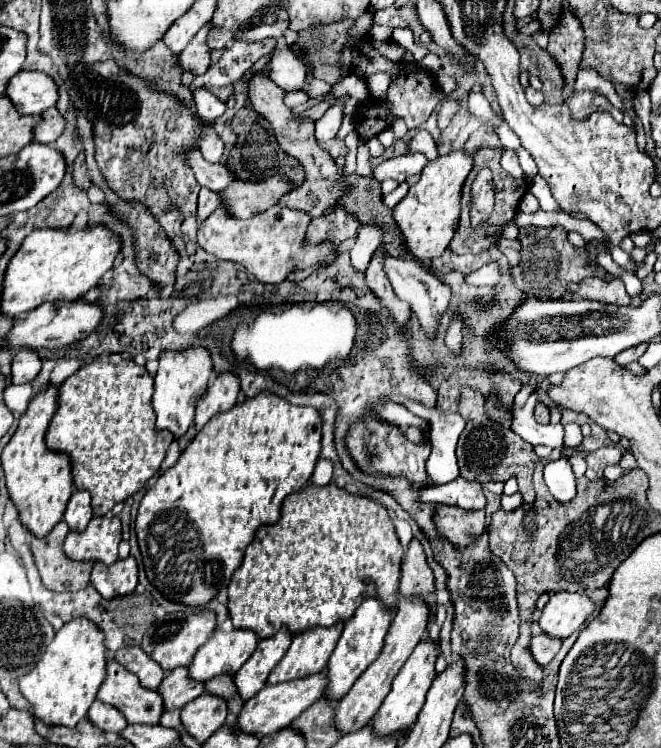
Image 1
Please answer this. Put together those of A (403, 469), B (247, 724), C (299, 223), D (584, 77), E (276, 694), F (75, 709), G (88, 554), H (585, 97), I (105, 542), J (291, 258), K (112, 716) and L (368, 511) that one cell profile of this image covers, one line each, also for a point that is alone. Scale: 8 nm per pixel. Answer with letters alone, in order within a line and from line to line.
A
B E
C J
D
F
G I
H
K
L

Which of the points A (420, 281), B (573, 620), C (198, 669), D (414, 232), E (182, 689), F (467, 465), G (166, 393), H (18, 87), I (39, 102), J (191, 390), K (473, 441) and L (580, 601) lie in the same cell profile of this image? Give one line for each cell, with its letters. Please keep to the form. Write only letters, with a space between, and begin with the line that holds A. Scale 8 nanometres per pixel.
A
B L
C
D
E
F K
G J
H I

